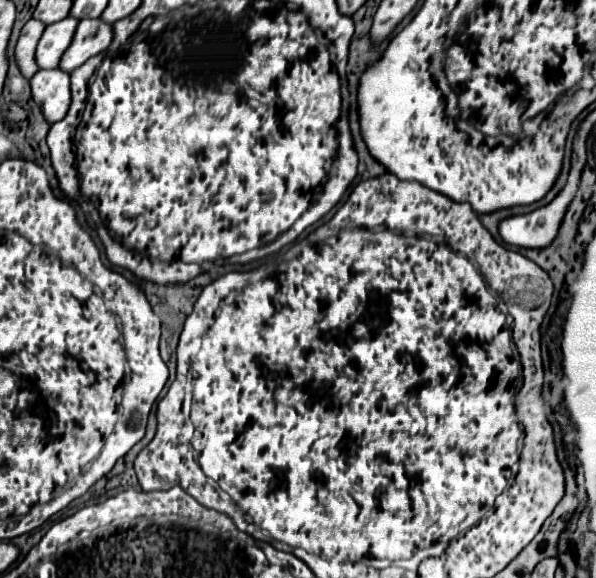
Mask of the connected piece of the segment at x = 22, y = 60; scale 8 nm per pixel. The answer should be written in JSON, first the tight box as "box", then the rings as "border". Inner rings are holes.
{"box":[16,18,46,78],"border":[[[34,18],[22,28],[22,34],[20,34],[20,40],[16,46],[16,60],[26,78],[32,78],[40,70],[34,56],[36,56],[36,46],[38,46],[38,40],[42,38],[44,28],[46,28],[46,24],[40,20],[34,20]]]}

